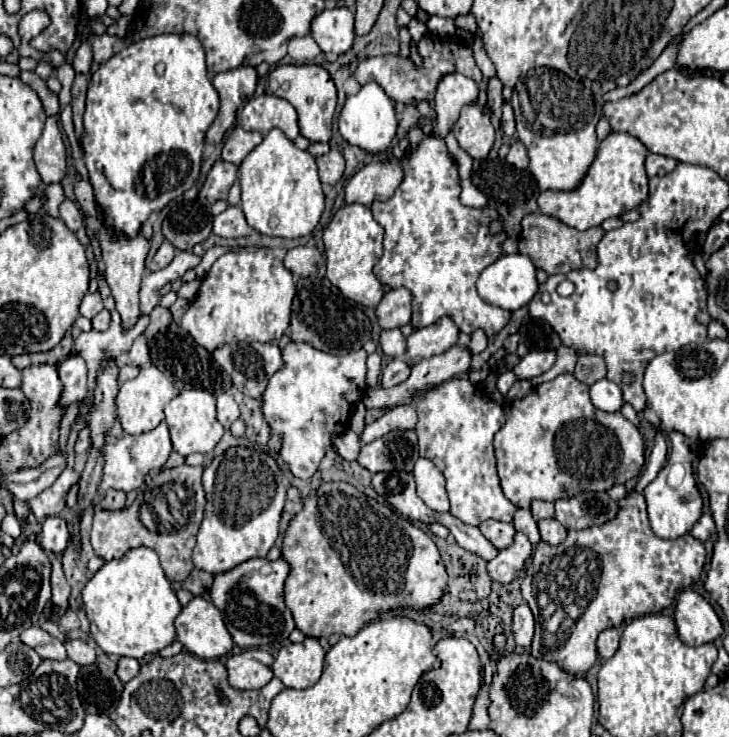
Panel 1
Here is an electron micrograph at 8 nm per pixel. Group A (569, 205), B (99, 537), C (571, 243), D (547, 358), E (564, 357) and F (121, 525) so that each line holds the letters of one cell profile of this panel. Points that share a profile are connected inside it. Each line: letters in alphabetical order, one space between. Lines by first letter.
A
B F
C
D
E

